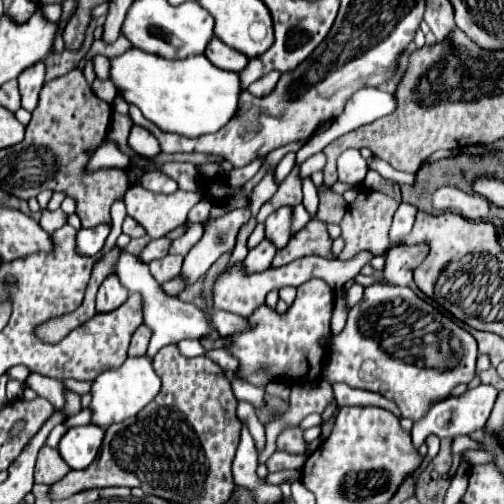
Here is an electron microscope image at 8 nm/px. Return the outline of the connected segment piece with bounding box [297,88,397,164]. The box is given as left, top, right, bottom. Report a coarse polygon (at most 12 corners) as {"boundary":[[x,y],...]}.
{"boundary":[[371,88],[359,90],[325,132],[297,152],[297,164],[335,138],[393,114],[397,98]]}

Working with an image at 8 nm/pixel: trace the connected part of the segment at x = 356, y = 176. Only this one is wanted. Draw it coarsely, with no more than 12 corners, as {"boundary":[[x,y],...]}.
{"boundary":[[359,150],[339,156],[339,182],[361,184],[367,162]]}

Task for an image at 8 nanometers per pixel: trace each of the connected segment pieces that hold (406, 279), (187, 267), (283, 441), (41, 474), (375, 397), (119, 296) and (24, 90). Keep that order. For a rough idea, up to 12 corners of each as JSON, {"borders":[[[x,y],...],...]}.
{"borders":[[[427,244],[391,248],[385,282],[411,286],[413,270],[427,258]],[[237,208],[205,226],[183,262],[193,286],[223,252],[235,246],[249,210]],[[299,428],[279,434],[277,450],[309,454],[309,444]],[[45,444],[35,482],[55,484],[71,472],[59,450]],[[332,385],[339,407],[377,406],[401,419],[396,404],[379,393]],[[109,274],[97,292],[97,312],[111,312],[129,292]],[[45,64],[19,74],[21,106],[33,112],[45,84]]]}

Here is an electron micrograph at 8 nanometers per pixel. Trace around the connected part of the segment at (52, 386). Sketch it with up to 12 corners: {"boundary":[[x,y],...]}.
{"boundary":[[29,374],[25,386],[61,410],[61,380],[35,378]]}

